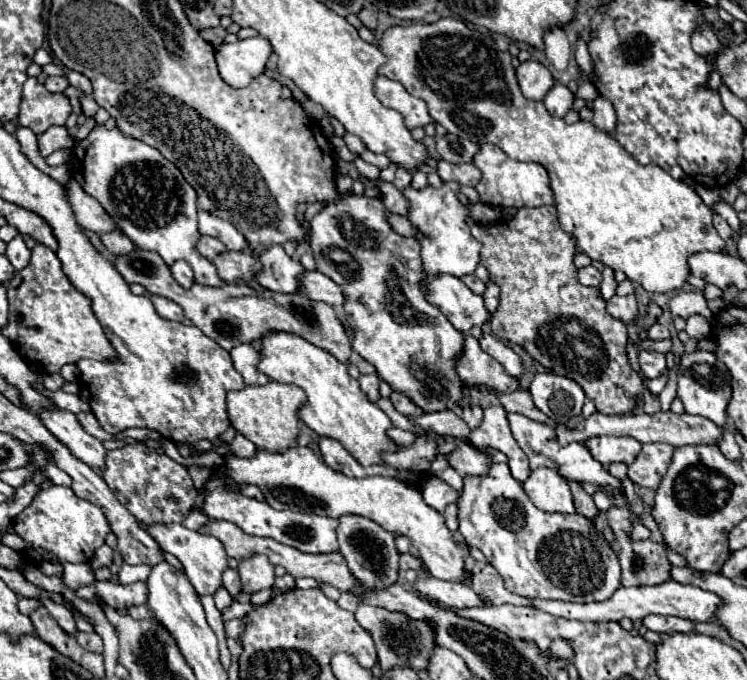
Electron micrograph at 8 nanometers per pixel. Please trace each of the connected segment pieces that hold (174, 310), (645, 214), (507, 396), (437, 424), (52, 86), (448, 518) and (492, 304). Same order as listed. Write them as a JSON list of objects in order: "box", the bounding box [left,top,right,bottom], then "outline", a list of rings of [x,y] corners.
[{"box":[148,296,188,324],"outline":[[[148,296],[156,308],[156,312],[166,318],[166,320],[176,320],[176,322],[184,322],[188,324],[188,318],[184,316],[184,310],[174,302],[174,300],[164,300],[164,296]]]},{"box":[378,18,724,292],"outline":[[[440,18],[432,24],[416,22],[410,26],[392,26],[382,34],[378,46],[386,56],[386,64],[380,66],[380,74],[400,82],[412,96],[424,100],[434,122],[442,124],[450,134],[464,136],[480,146],[492,142],[510,158],[542,164],[550,174],[560,226],[576,238],[578,250],[592,260],[600,260],[614,272],[622,270],[632,282],[640,284],[648,292],[672,292],[682,288],[690,274],[686,264],[690,254],[724,250],[724,240],[712,226],[710,208],[688,184],[674,180],[656,164],[640,164],[610,132],[596,128],[594,122],[578,120],[576,124],[566,124],[562,118],[550,116],[542,102],[524,98],[510,52],[496,50],[490,36],[468,28],[460,20]]]},{"box":[464,382,548,422],"outline":[[[464,382],[464,386],[470,388],[470,390],[480,390],[480,392],[490,392],[490,394],[494,394],[494,396],[502,402],[502,406],[504,406],[506,412],[518,412],[518,414],[524,414],[524,416],[528,416],[528,418],[532,418],[532,420],[548,422],[548,416],[542,414],[542,412],[534,406],[534,402],[532,402],[532,398],[530,398],[528,392],[492,392],[492,388],[480,388],[480,386],[476,386],[476,384],[470,386],[470,384],[466,384],[466,382]]]},{"box":[414,410,470,438],"outline":[[[444,410],[444,412],[430,412],[422,414],[414,420],[420,428],[426,432],[434,432],[438,436],[458,436],[458,438],[468,438],[470,428],[464,424],[462,416],[456,410]]]},{"box":[44,76,70,92],"outline":[[[48,76],[48,80],[46,80],[46,84],[44,84],[50,92],[64,92],[70,84],[68,84],[68,80],[64,78],[64,76]]]},{"box":[444,504,459,532],"outline":[[[450,504],[446,507],[446,510],[444,512],[444,517],[447,527],[452,532],[456,532],[459,527],[456,504]]]},{"box":[482,282,500,314],"outline":[[[488,282],[486,292],[482,294],[482,298],[484,298],[484,304],[486,304],[488,312],[492,312],[492,314],[496,310],[496,306],[498,306],[498,296],[500,296],[500,288],[494,282]]]}]

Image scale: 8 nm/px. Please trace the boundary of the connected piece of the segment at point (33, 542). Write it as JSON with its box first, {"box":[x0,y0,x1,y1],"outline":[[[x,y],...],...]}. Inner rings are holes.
{"box":[14,486,110,563],"outline":[[[52,486],[48,490],[42,490],[34,498],[34,502],[14,520],[14,532],[28,542],[28,555],[36,563],[42,562],[47,552],[56,554],[60,560],[66,562],[86,562],[100,546],[104,546],[110,528],[100,508],[78,498],[70,488]],[[32,548],[40,548],[40,551],[32,551]]]}

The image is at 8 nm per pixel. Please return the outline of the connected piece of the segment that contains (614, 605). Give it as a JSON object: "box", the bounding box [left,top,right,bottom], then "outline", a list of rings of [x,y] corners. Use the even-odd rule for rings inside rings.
{"box":[534,582,724,622],"outline":[[[664,582],[660,586],[640,586],[640,588],[618,588],[616,594],[606,600],[606,602],[594,602],[594,604],[574,604],[574,602],[560,602],[560,600],[534,600],[534,606],[538,610],[544,610],[552,616],[560,616],[566,620],[580,620],[580,622],[608,622],[608,620],[622,620],[622,618],[630,618],[630,620],[642,620],[648,614],[666,614],[666,616],[680,616],[680,618],[688,618],[692,622],[716,622],[716,610],[722,606],[724,602],[708,590],[696,588],[692,584],[680,584],[680,582]]]}

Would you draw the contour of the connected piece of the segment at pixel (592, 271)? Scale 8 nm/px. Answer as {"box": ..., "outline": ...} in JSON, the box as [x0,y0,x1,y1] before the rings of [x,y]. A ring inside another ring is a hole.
{"box":[578,266,602,288],"outline":[[[594,266],[580,268],[580,270],[578,270],[578,278],[580,278],[580,282],[582,282],[584,286],[594,286],[594,288],[598,288],[600,282],[602,282],[602,274],[600,274],[600,270],[596,270]]]}

